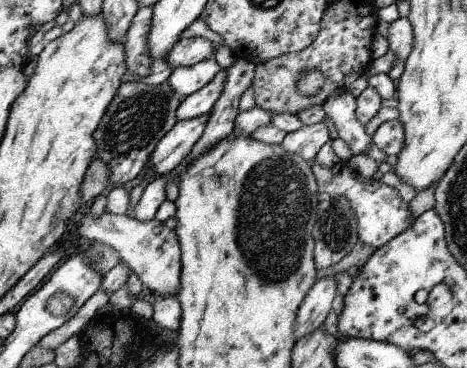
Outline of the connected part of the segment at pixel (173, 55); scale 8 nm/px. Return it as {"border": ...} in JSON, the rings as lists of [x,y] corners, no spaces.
{"border":[[[186,38],[180,39],[174,46],[172,50],[168,52],[166,56],[165,66],[170,66],[171,69],[176,68],[176,66],[193,66],[202,60],[210,60],[214,58],[214,46],[207,38]]]}

